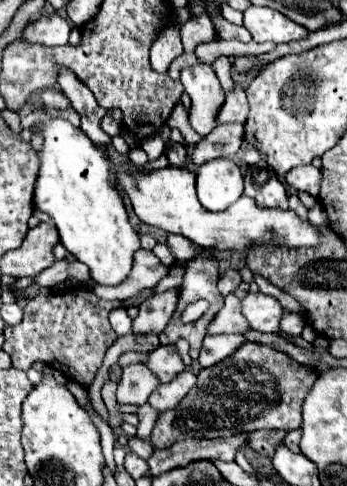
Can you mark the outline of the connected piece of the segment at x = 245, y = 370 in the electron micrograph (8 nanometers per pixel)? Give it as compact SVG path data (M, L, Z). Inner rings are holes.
M246 341L224 361L202 369L198 383L178 407L158 415L150 443L158 449L190 437L220 439L258 429L292 431L302 423L302 401L316 381L316 371L268 345Z

